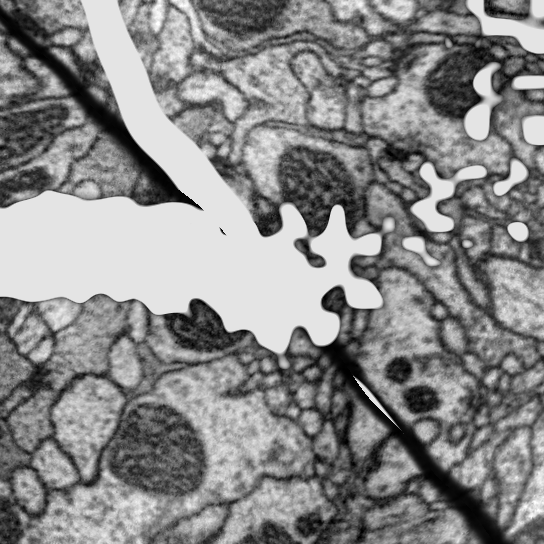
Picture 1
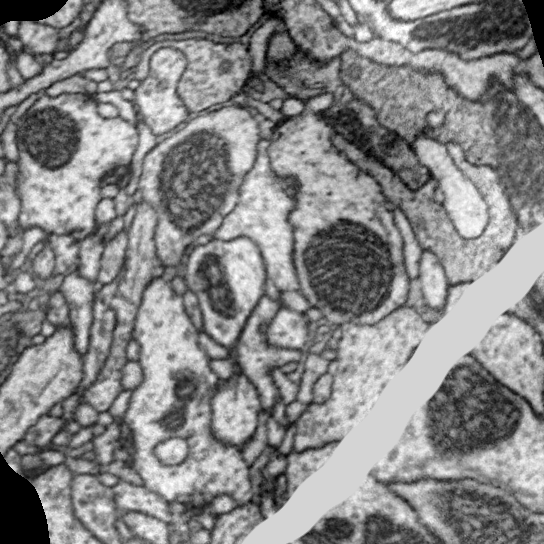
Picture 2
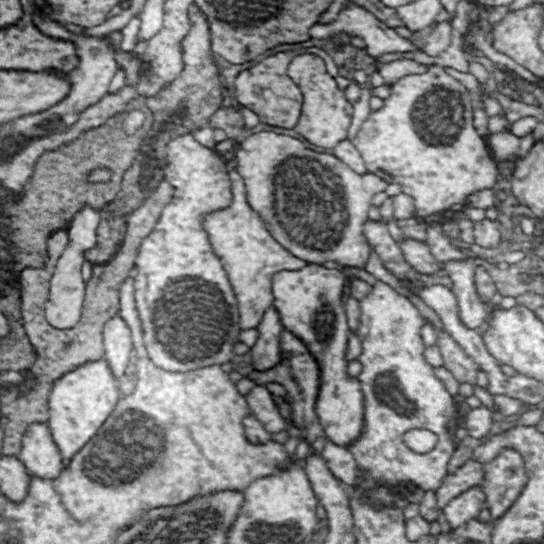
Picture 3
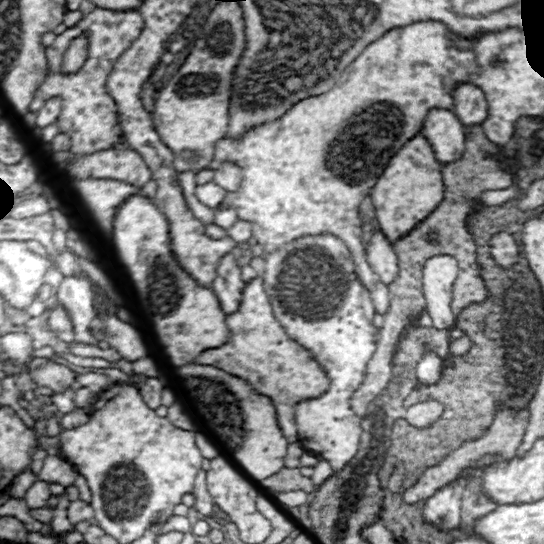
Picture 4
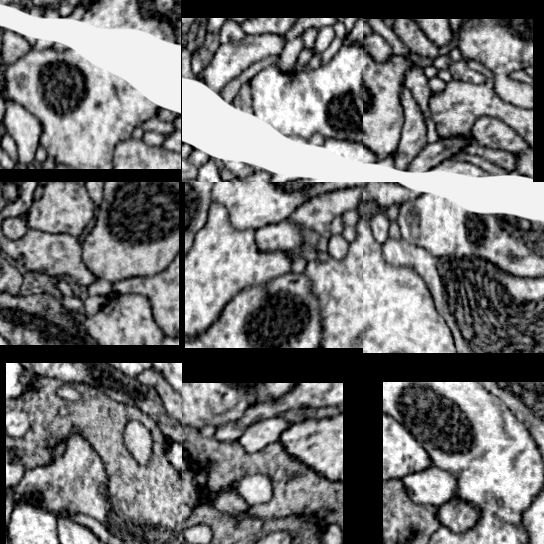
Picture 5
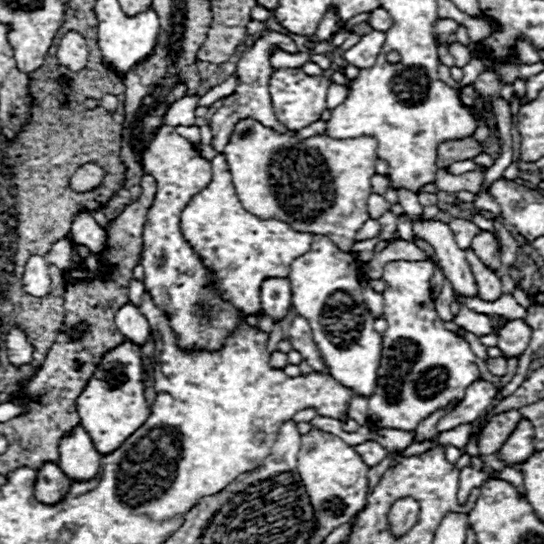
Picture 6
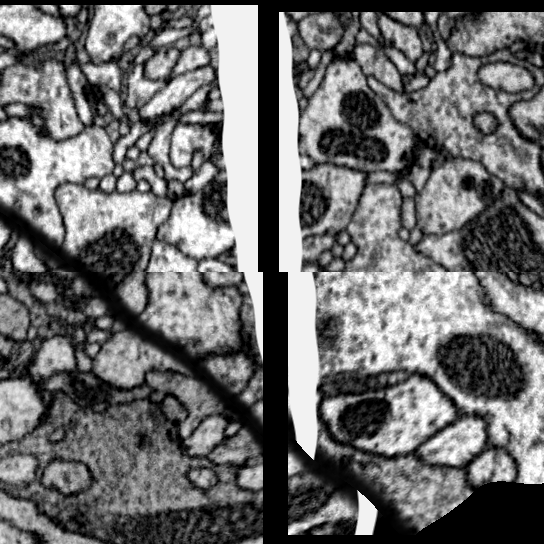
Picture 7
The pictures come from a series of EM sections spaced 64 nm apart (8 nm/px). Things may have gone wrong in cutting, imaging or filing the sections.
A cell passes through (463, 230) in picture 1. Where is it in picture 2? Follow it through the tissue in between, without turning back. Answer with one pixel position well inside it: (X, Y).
(78, 294)

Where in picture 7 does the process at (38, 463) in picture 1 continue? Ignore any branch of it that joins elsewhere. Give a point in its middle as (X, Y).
(461, 441)

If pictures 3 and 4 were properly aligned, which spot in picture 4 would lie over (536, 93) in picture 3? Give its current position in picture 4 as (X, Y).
(28, 533)

